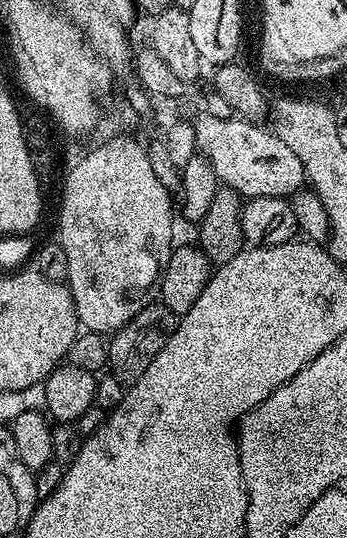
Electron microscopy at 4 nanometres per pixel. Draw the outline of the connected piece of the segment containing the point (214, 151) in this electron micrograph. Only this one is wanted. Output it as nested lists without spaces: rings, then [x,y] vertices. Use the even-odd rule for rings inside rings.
[[[206,112],[200,113],[199,119],[193,122],[196,132],[198,153],[213,164],[213,172],[222,185],[227,186],[244,199],[274,198],[290,199],[292,195],[304,189],[307,177],[301,160],[293,153],[293,148],[277,136],[274,129],[267,130],[255,120],[242,116],[218,119]]]

